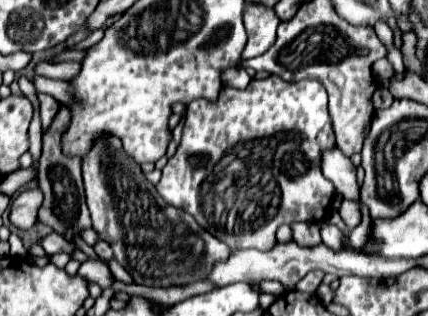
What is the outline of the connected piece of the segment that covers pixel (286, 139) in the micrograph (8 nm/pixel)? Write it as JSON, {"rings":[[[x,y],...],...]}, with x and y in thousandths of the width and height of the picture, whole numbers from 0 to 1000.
{"rings":[[[629,241],[619,253],[586,253],[568,285],[521,272],[502,323],[460,310],[437,335],[414,481],[395,513],[381,494],[362,516],[364,535],[381,535],[367,601],[395,646],[442,671],[460,709],[502,753],[530,753],[535,766],[526,772],[540,791],[624,791],[643,778],[643,734],[657,709],[680,709],[689,696],[750,703],[764,690],[783,595],[745,544],[745,494],[755,468],[783,462],[778,437],[764,354],[764,291],[755,291],[755,266],[741,253],[666,259],[647,241]]]}

